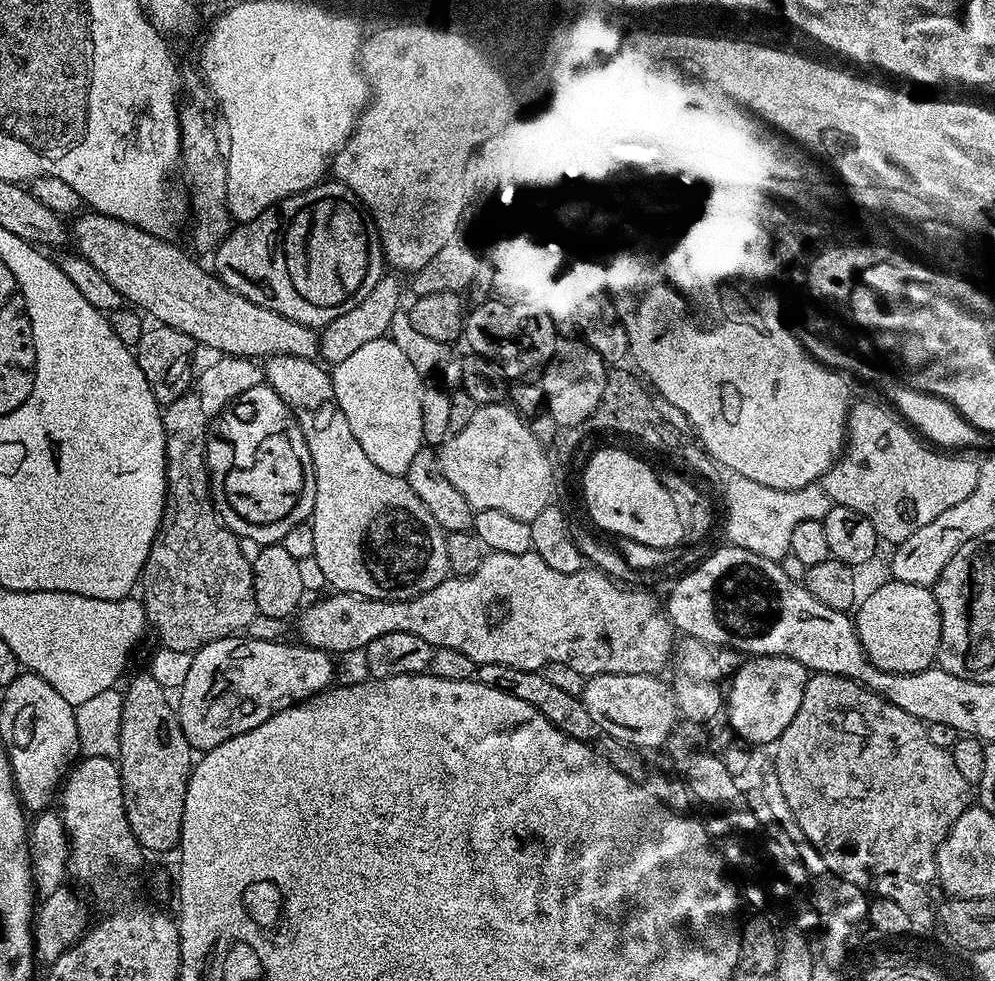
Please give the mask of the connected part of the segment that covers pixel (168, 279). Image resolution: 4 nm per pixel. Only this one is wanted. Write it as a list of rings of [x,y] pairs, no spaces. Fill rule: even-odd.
[[[91,210],[81,211],[71,221],[70,232],[74,237],[74,244],[76,240],[75,247],[80,255],[104,275],[106,282],[110,282],[110,286],[114,286],[114,290],[118,290],[129,305],[135,306],[141,313],[149,312],[157,325],[172,327],[188,334],[197,345],[204,347],[205,344],[206,347],[213,348],[216,354],[225,356],[297,356],[311,360],[317,355],[317,329],[302,326],[282,314],[274,314],[274,310],[266,310],[264,306],[242,298],[242,294],[234,294],[234,290],[227,288],[209,269],[207,272],[198,261],[191,260],[172,240],[164,240],[138,226]]]

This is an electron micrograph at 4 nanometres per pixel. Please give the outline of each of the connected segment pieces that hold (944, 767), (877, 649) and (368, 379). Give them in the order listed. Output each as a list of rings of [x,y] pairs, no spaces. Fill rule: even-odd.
[[[817,672],[809,675],[806,690],[802,694],[802,706],[798,706],[798,714],[794,714],[794,722],[790,722],[786,730],[782,730],[774,745],[774,751],[776,751],[774,767],[778,774],[778,782],[794,814],[794,822],[802,826],[802,834],[806,834],[814,850],[822,854],[822,862],[826,862],[826,870],[830,870],[846,882],[861,886],[871,885],[876,877],[882,874],[898,874],[902,878],[910,878],[925,886],[931,885],[936,880],[936,852],[950,834],[954,822],[958,822],[958,818],[962,818],[964,811],[970,807],[970,800],[968,800],[970,785],[966,778],[962,778],[961,771],[954,766],[951,751],[942,746],[934,746],[934,742],[930,742],[924,721],[914,718],[914,714],[906,714],[906,710],[898,710],[898,706],[894,706],[878,693],[871,692],[856,680],[838,674]]]
[[[889,579],[888,584],[880,584],[868,597],[859,601],[858,607],[854,612],[854,623],[856,633],[862,642],[862,650],[868,656],[869,662],[874,666],[878,666],[887,672],[921,672],[927,668],[933,667],[936,664],[936,651],[940,645],[940,611],[938,610],[938,602],[936,601],[936,593],[932,588],[923,588],[922,586],[914,586],[910,582],[898,582],[894,579]]]
[[[389,337],[366,342],[358,351],[350,354],[345,361],[336,364],[331,371],[332,385],[338,406],[346,415],[346,422],[354,433],[354,438],[366,451],[370,460],[387,473],[395,476],[405,475],[414,454],[423,447],[422,434],[422,390],[424,380],[422,374],[415,370],[406,354]]]

